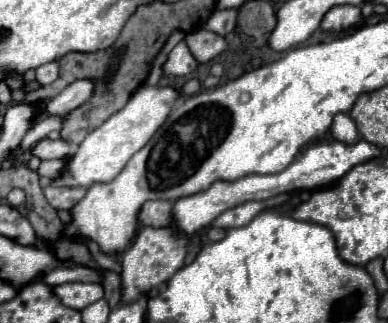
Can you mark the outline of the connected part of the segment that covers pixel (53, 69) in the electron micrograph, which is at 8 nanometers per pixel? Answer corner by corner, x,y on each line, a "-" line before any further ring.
46,63
36,69
36,81
40,85
50,85
58,77
58,63

